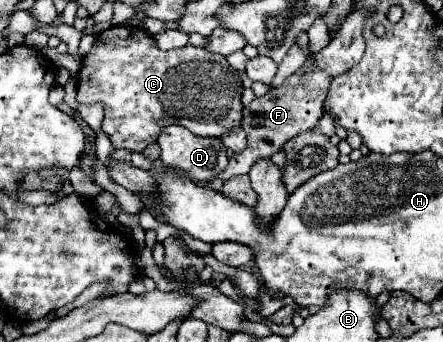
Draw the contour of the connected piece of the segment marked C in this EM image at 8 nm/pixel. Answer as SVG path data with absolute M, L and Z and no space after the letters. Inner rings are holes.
M110 27L102 31L94 43L94 47L84 55L82 67L78 71L76 83L76 101L78 103L96 103L102 101L106 107L106 115L102 121L102 131L110 137L114 149L128 151L144 151L150 143L156 141L160 129L166 125L182 125L194 135L202 137L218 137L228 133L242 123L242 79L240 73L230 67L224 55L214 55L206 49L186 45L182 49L160 51L152 35L142 31L140 27Z

